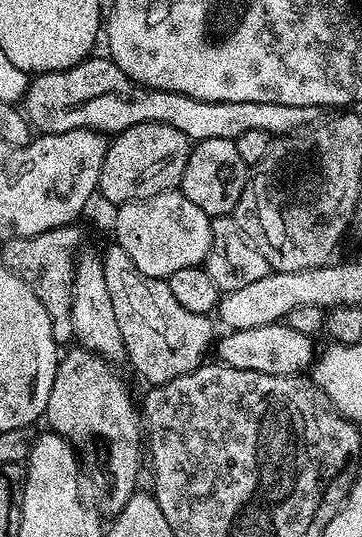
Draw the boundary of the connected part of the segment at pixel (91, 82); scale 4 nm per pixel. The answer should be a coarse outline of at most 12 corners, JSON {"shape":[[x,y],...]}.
{"shape":[[109,56],[37,75],[35,131],[169,124],[191,143],[295,133],[313,106],[201,102],[140,86]]}

